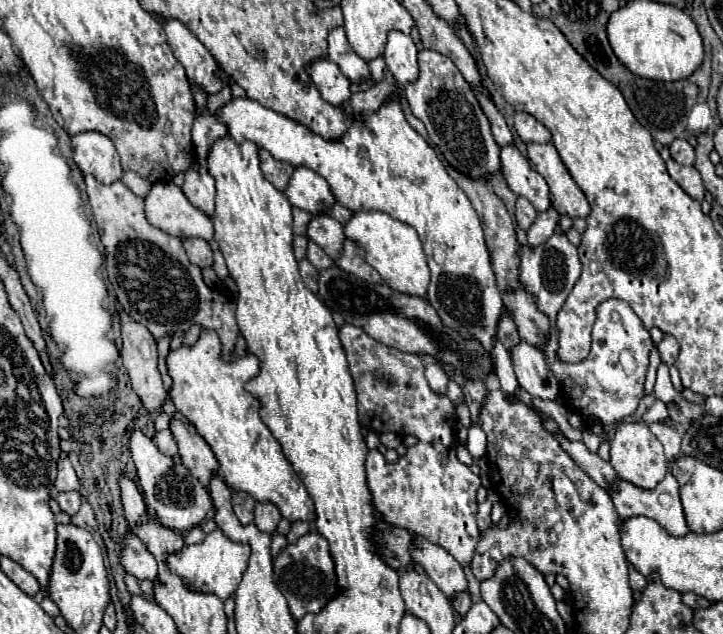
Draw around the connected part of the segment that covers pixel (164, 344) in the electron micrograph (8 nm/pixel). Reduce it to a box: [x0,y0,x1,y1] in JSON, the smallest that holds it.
[157,334,171,388]

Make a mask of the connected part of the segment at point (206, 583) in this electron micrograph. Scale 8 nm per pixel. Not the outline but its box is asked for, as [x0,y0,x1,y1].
[167,528,251,600]

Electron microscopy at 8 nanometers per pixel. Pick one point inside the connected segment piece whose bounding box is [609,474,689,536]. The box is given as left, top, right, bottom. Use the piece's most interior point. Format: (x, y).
(662, 504)

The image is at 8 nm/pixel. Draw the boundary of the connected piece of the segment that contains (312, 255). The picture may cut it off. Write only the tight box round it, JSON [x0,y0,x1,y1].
[307,240,333,270]

